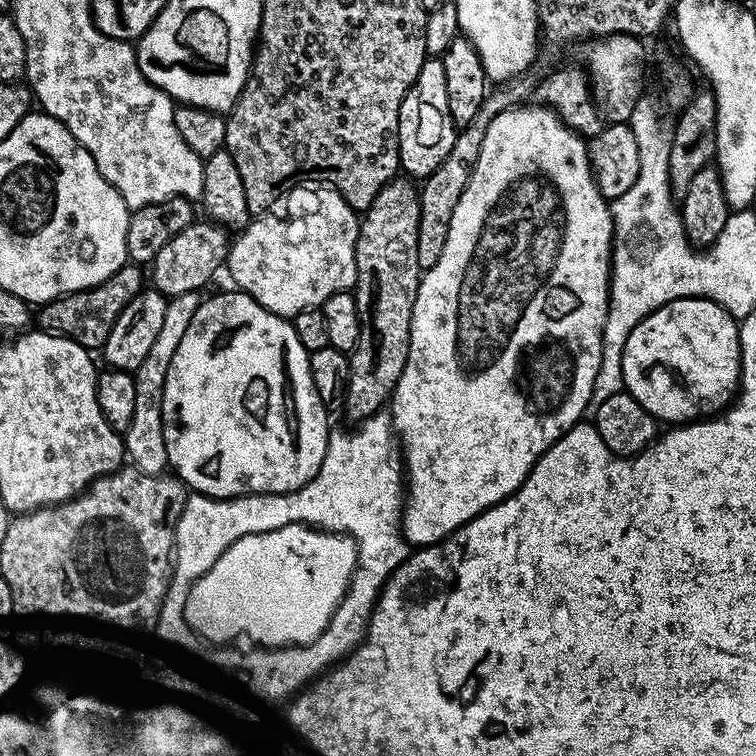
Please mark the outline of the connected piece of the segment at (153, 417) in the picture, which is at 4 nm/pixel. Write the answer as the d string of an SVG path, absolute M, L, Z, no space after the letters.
M199 291L178 294L169 299L166 306L166 319L162 322L162 331L154 341L150 354L142 361L142 366L135 370L134 386L134 422L130 422L128 431L123 433L124 451L131 467L146 474L161 474L169 467L166 454L166 438L162 434L162 398L166 386L166 370L170 370L170 361L174 359L174 350L182 343L182 334L190 327L190 318L198 310L202 299Z

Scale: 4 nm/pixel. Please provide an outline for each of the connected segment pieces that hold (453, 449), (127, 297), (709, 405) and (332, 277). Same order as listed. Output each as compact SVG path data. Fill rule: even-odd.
M543 106L508 108L486 130L482 154L472 171L454 218L450 218L450 234L446 234L446 250L433 268L420 277L418 294L414 298L414 314L410 326L410 350L402 378L398 378L396 395L390 404L392 426L402 445L402 459L406 469L406 499L402 531L409 545L439 544L451 532L483 514L487 508L502 504L523 486L540 455L556 440L561 440L571 428L581 423L587 413L590 394L598 378L604 323L608 317L608 289L612 283L612 210L604 199L592 174L585 137L572 131L551 108Z
M131 262L123 264L114 274L110 274L110 278L106 278L106 282L102 282L98 286L77 292L68 292L65 296L59 296L39 305L39 327L50 332L58 332L61 336L68 336L83 348L103 349L106 338L110 338L110 330L113 329L114 322L118 322L118 314L122 314L122 310L126 310L126 305L139 292L144 291L145 287L145 269L141 265Z
M687 296L684 300L672 300L666 306L650 313L626 338L626 350L622 350L622 374L624 388L657 421L668 426L711 418L723 413L736 398L740 386L740 326L737 317L712 300Z
M320 186L313 202L313 212L300 212L287 220L284 216L260 214L249 219L238 238L231 241L226 261L226 272L232 275L237 289L254 298L266 310L275 316L291 318L298 310L319 308L339 292L356 287L356 243L360 233L361 217L342 198L337 188Z

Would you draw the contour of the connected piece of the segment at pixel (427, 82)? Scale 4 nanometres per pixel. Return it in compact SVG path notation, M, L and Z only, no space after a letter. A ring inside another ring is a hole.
M429 58L424 61L418 78L410 86L398 114L398 146L400 147L400 166L409 177L427 178L450 154L454 138L458 131L450 118L450 101L446 98L446 70L440 58Z

